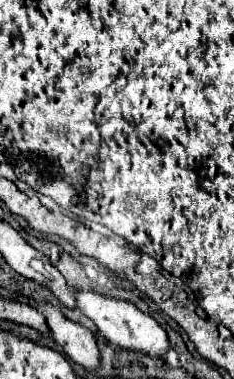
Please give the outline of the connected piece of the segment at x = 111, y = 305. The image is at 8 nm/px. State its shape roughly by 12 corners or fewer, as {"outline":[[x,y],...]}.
{"outline":[[73,290],[111,344],[165,358],[167,332],[129,300]]}

